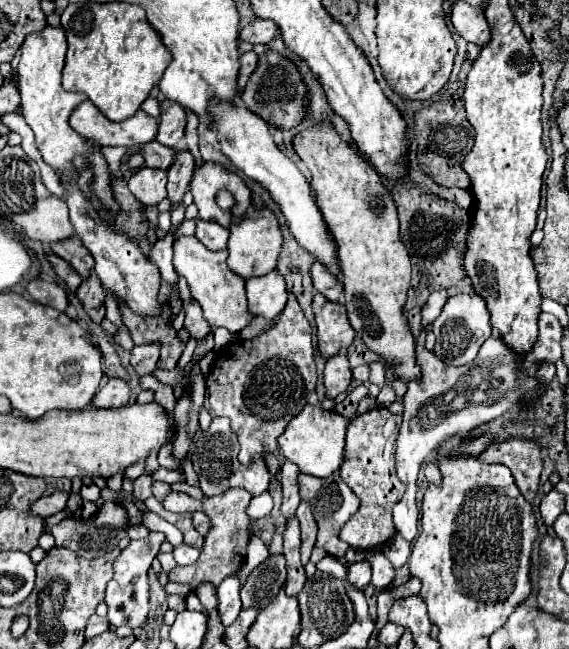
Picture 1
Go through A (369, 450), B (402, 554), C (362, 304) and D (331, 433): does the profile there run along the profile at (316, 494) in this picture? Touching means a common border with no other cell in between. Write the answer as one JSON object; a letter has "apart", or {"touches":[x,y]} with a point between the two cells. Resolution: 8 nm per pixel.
{"A":{"touches":[354,513]},"B":"apart","C":"apart","D":{"touches":[317,476]}}

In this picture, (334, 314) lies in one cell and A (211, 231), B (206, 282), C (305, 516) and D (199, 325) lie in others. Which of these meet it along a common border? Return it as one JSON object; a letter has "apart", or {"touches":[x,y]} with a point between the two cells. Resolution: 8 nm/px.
{"A":"apart","B":"apart","C":"apart","D":"apart"}

